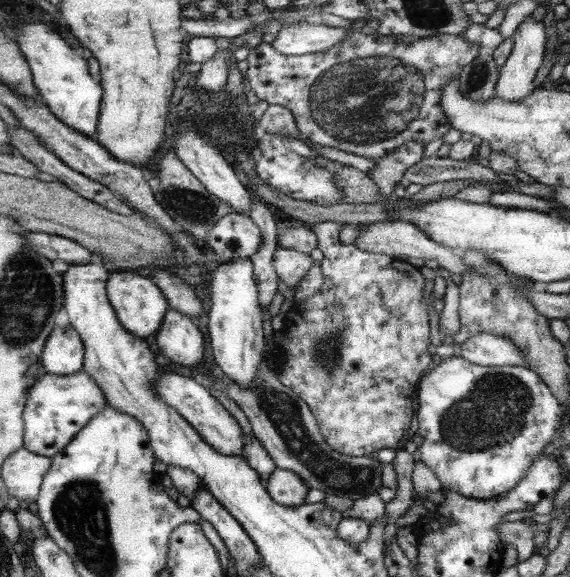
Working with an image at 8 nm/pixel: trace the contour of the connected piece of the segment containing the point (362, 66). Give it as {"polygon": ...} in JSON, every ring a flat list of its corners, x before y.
{"polygon":[[353,30,353,34,343,38,338,46,308,55,283,55,273,44,261,42,249,52,249,69,245,76,247,88,259,100,269,105,282,105,291,111,299,133,307,140,359,157,377,159,407,142,422,141,426,145,452,128,442,106,442,88,453,76,459,77,463,68,474,62,481,51,478,43,451,34,417,38,407,43,375,31]]}

